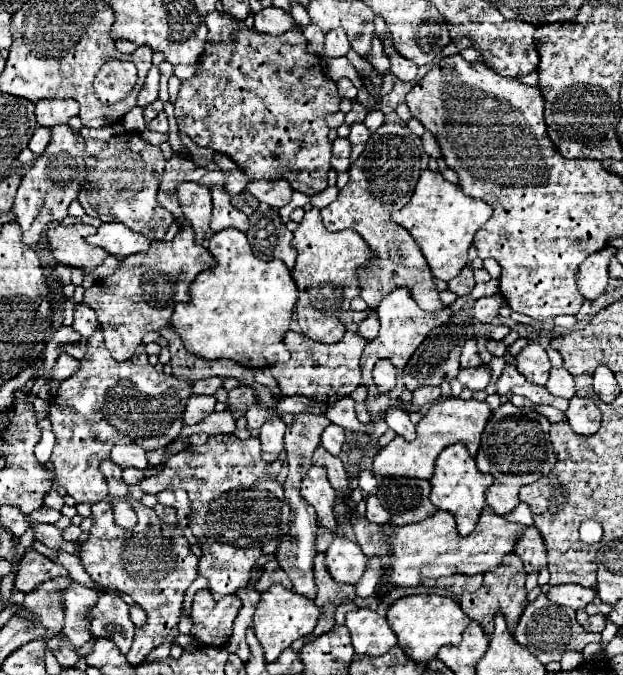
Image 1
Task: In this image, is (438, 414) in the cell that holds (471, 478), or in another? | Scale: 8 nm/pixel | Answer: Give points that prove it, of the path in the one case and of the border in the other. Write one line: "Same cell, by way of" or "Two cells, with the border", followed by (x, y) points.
Two cells, with the border (429, 480), (433, 476), (435, 459), (437, 459), (439, 453), (442, 453), (447, 447), (455, 443), (464, 443), (469, 455), (475, 458)

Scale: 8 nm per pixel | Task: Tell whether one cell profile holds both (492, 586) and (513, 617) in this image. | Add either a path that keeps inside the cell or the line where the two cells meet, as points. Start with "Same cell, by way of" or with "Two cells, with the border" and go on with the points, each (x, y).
Same cell, by way of (503, 604)

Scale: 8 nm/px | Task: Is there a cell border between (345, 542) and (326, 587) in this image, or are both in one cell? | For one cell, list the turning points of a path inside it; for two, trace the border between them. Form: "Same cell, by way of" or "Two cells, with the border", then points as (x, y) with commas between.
Two cells, with the border (324, 553), (325, 567), (327, 567), (327, 569), (329, 570), (331, 577), (335, 579), (335, 581), (338, 581), (339, 583), (355, 586)

